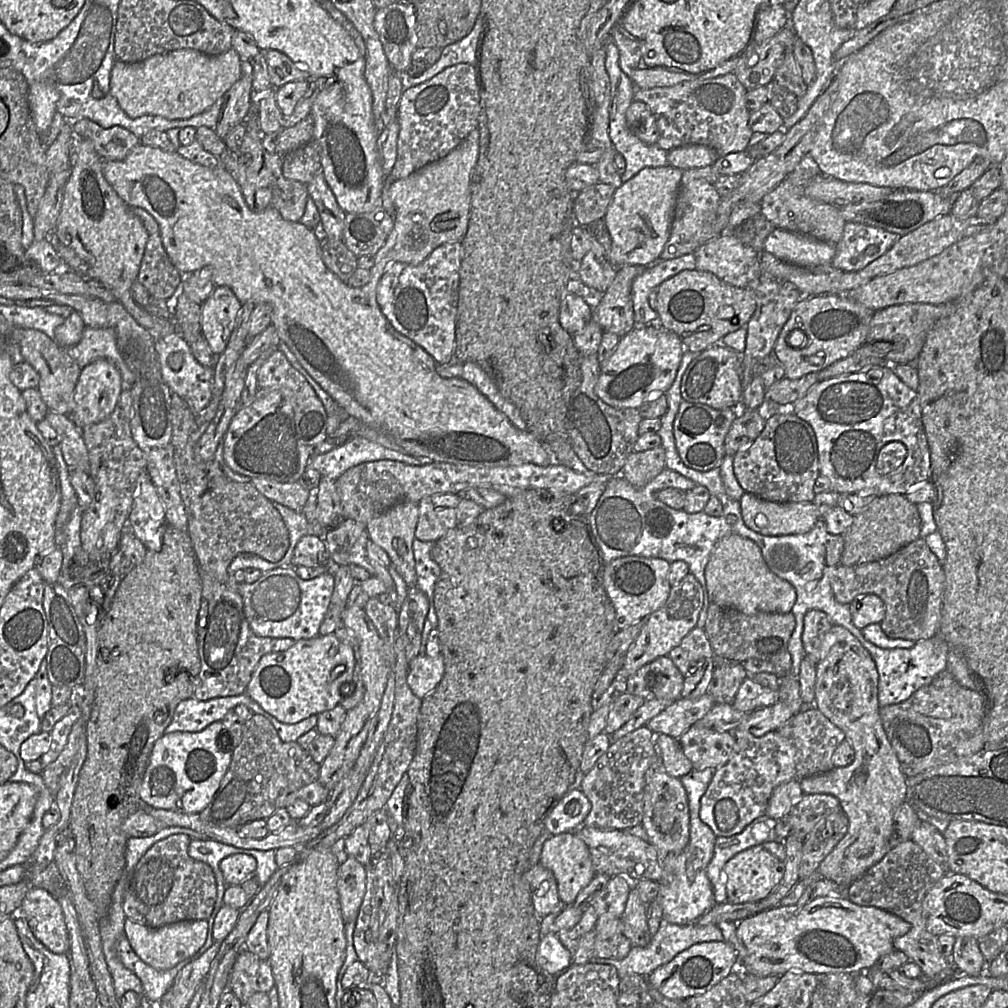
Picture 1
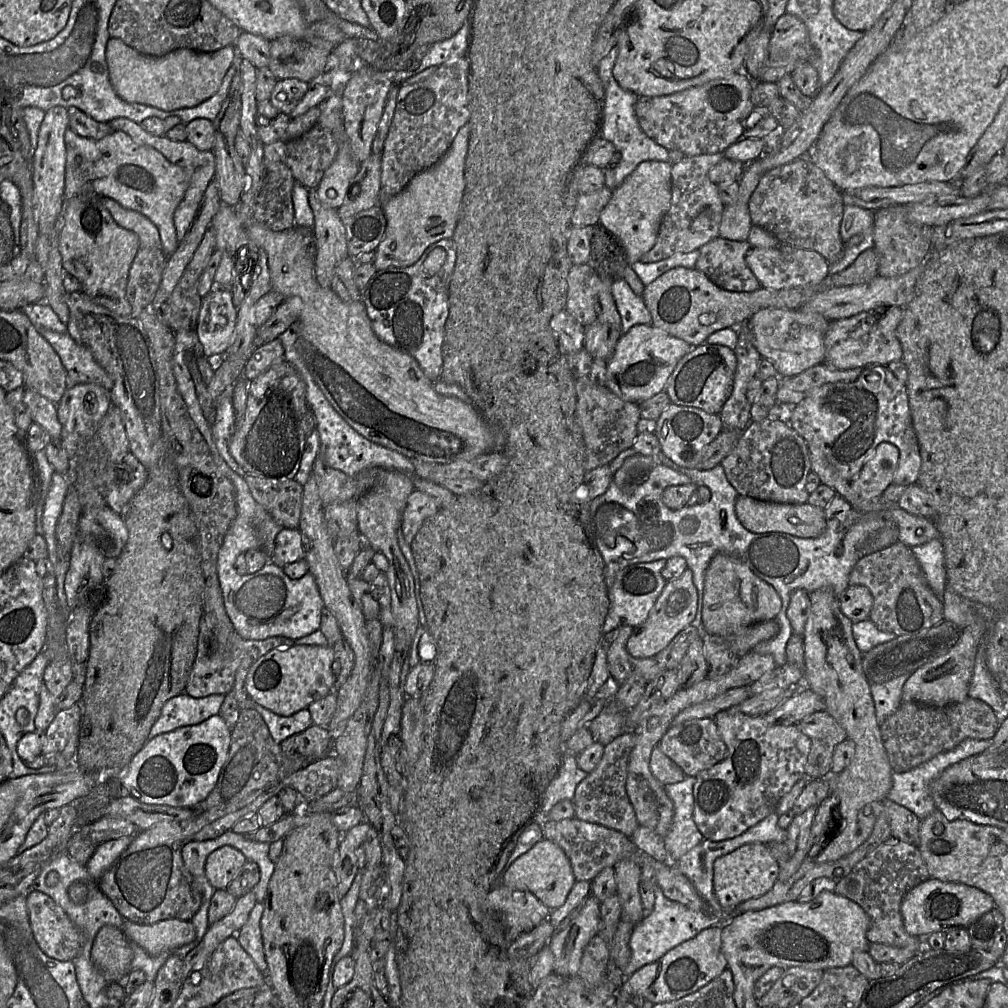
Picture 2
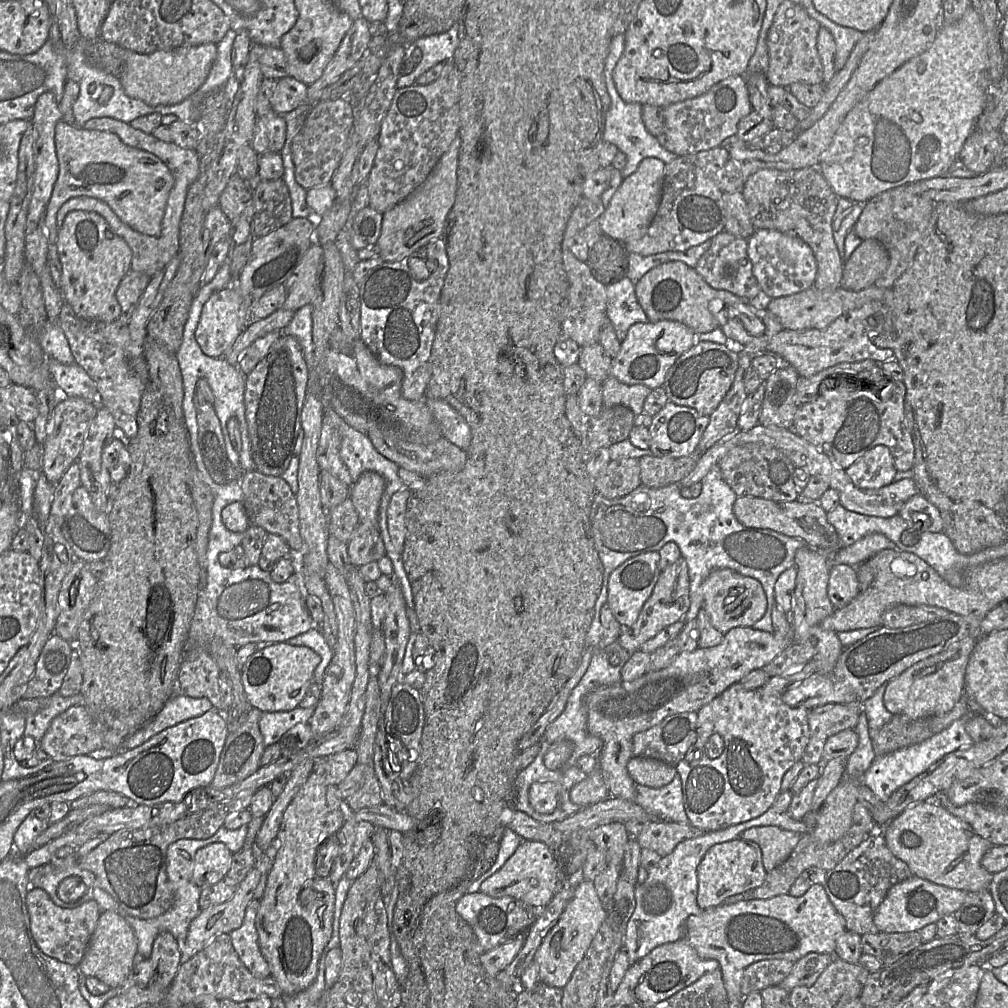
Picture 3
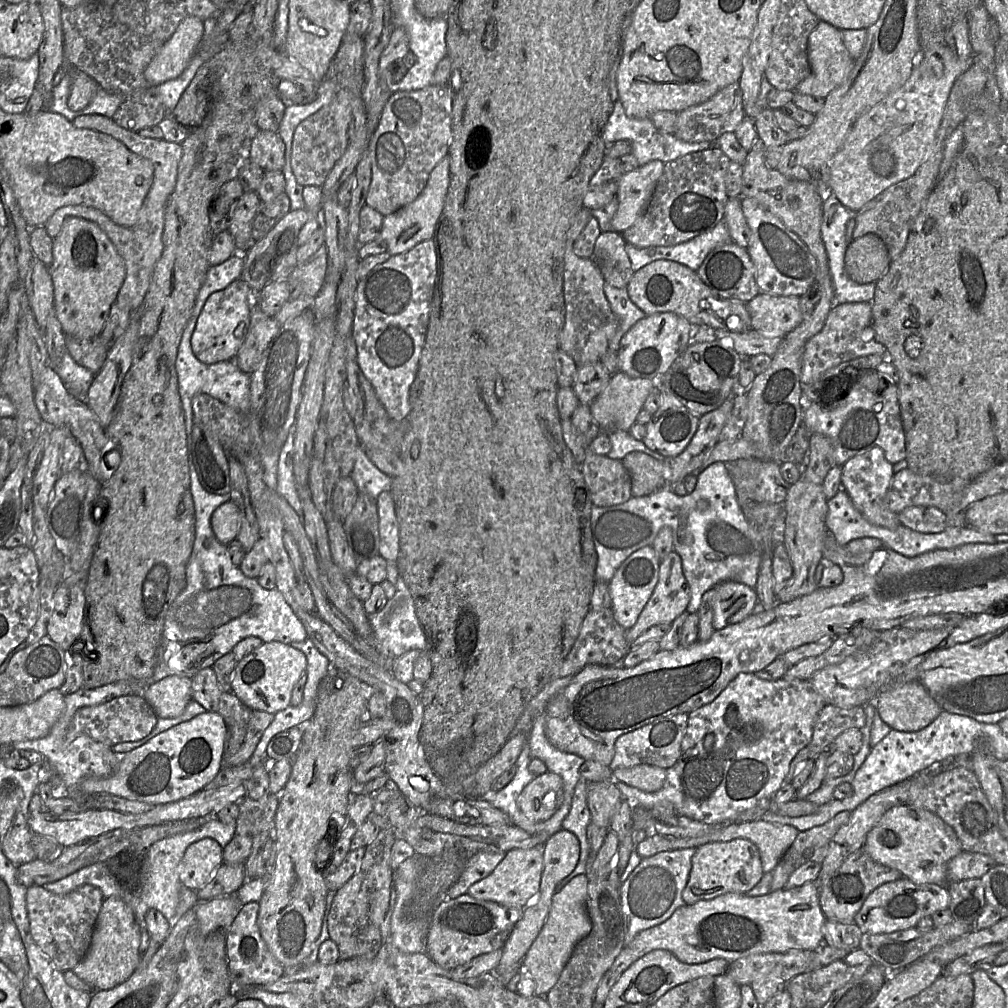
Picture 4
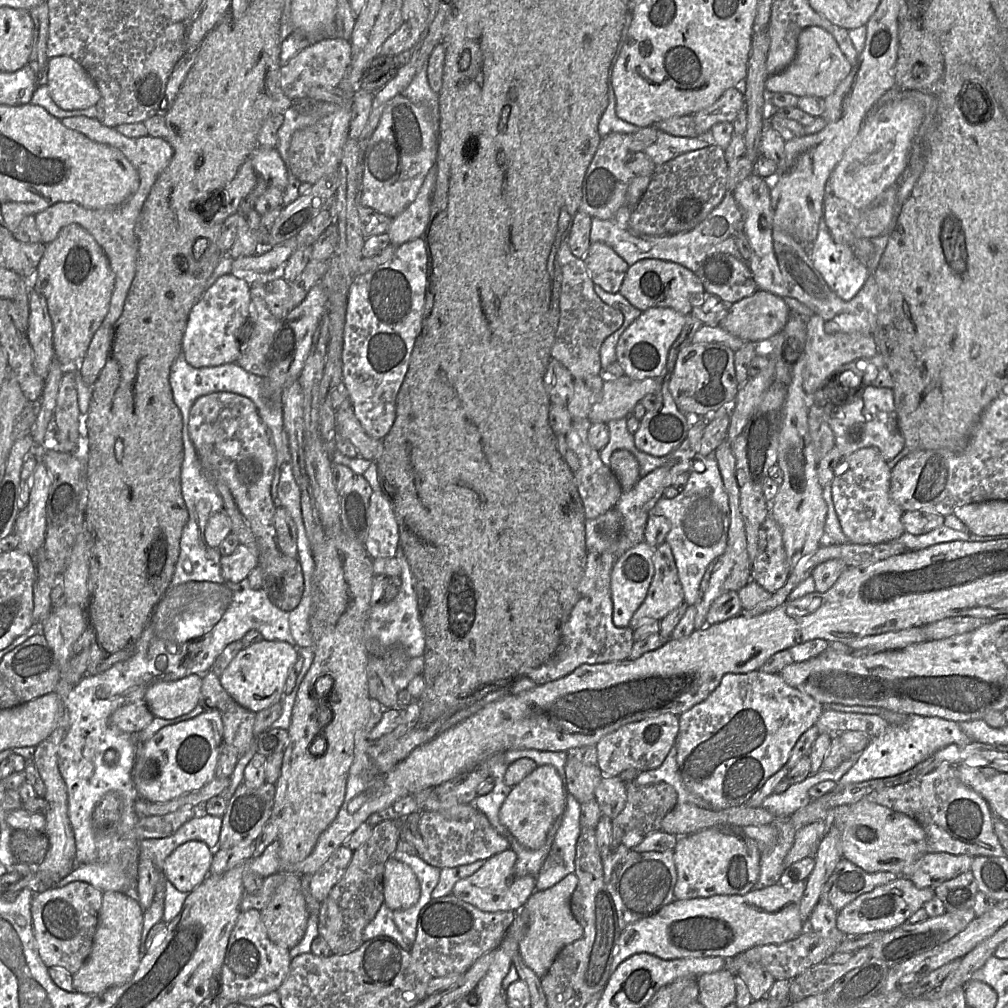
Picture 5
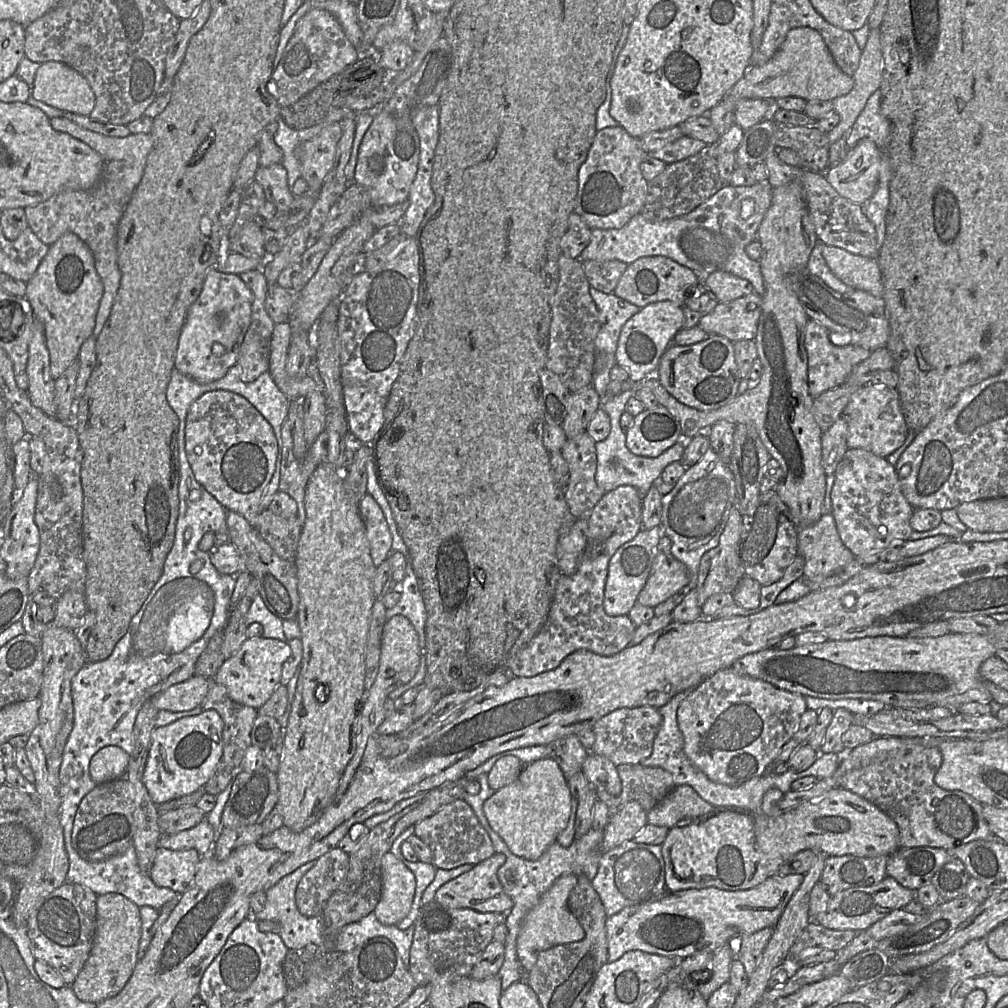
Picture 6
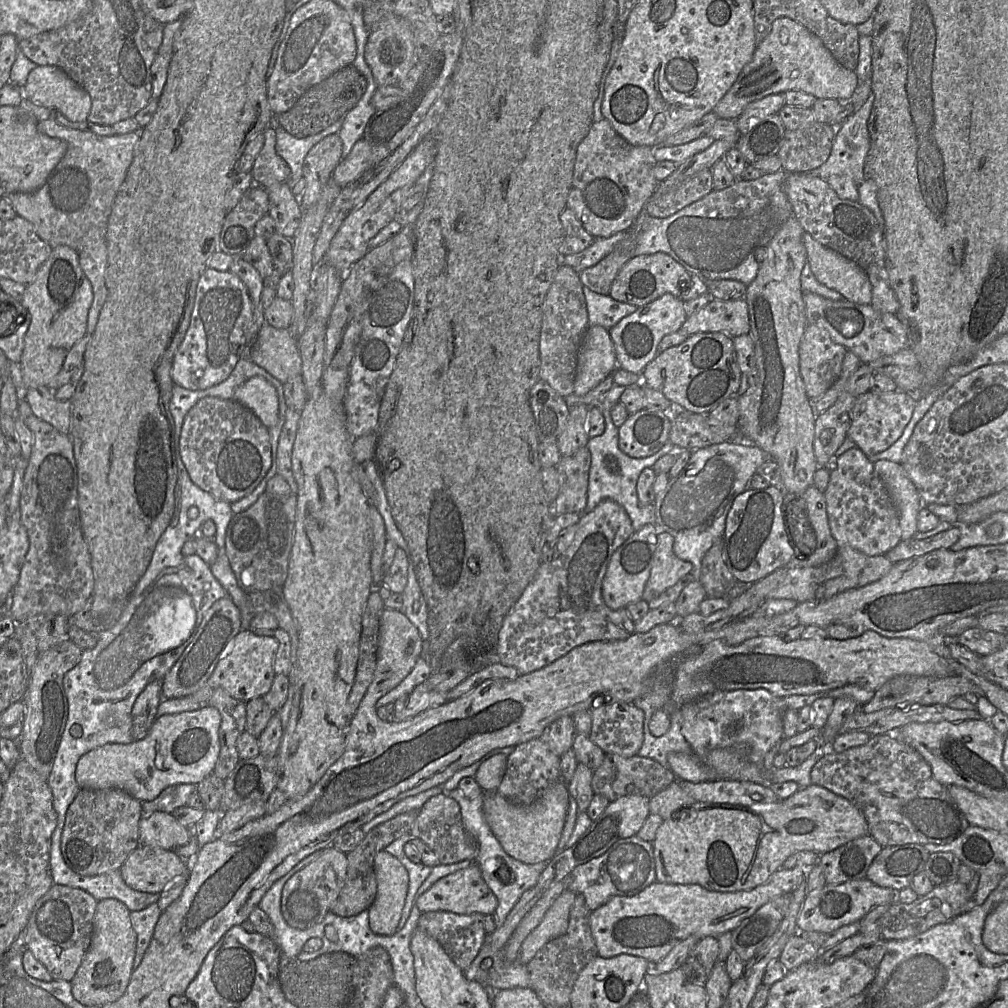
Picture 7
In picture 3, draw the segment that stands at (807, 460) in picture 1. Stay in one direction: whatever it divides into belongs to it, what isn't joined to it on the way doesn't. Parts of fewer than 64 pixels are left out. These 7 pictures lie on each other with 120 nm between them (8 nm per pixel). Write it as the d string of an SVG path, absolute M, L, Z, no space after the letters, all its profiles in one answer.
M747 443L730 450L718 462L723 480L738 496L752 496L778 502L796 501L800 490L793 481L795 465L781 450L771 445Z

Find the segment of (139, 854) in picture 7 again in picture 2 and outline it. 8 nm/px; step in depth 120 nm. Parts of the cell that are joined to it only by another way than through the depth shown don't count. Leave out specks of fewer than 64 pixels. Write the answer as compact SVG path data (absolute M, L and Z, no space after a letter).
M222 846L211 852L205 861L205 875L215 889L226 889L238 875L247 858L232 846Z

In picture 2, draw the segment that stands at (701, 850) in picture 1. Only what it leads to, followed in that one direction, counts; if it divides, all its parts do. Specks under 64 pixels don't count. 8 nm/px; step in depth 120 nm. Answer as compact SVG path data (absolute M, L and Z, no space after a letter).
M686 776L681 782L664 785L674 808L671 827L664 837L671 862L677 861L704 839L693 820L694 783L695 777Z

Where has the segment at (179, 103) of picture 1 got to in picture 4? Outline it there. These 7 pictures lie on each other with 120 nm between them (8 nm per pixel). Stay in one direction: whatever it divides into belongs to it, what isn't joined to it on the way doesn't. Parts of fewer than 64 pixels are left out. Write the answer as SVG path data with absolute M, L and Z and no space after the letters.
M194 16L184 18L147 65L144 71L147 83L157 87L179 77L196 53L204 33L202 20Z

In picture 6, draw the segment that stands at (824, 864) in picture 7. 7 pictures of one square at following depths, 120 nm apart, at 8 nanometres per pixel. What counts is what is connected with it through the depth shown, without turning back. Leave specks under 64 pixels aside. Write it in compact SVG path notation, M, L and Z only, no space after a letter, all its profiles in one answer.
M826 856L821 882L830 896L856 887L872 886L887 877L888 856Z

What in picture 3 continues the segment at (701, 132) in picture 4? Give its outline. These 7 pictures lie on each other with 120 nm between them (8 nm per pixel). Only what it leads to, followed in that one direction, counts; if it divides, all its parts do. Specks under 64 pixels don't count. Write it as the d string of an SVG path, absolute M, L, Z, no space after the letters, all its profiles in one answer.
M744 75L729 77L706 93L670 104L662 111L664 130L657 138L666 150L679 157L719 147L724 140L737 136L739 121L753 111L747 78Z

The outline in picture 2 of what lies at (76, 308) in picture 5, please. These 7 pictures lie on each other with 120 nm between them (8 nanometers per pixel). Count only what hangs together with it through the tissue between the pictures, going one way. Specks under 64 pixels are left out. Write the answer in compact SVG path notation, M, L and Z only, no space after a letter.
M82 193L64 201L63 223L60 231L59 250L63 268L67 275L75 278L81 286L81 292L88 295L97 304L123 316L131 317L132 306L126 297L129 271L140 249L139 237L134 232L119 226L104 207L102 199L96 193Z

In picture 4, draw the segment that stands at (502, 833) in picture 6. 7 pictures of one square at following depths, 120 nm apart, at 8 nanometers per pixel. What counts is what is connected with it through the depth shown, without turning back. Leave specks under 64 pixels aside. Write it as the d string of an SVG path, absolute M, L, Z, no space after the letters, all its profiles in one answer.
M549 771L528 783L516 800L519 810L531 823L551 818L562 801L563 781Z

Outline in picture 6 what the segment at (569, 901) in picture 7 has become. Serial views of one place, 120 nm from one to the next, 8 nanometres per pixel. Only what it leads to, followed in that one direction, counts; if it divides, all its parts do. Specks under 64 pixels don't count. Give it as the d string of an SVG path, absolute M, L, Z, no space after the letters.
M572 873L559 877L525 916L516 941L517 959L524 971L533 968L542 951L584 938L583 927L568 908L568 898L576 884L577 876Z

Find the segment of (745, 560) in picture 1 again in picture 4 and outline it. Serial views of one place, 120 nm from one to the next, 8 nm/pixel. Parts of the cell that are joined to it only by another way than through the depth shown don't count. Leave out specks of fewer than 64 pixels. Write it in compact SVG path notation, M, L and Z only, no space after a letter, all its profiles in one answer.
M727 580L714 588L712 625L715 630L743 621L758 603L755 589L743 583Z

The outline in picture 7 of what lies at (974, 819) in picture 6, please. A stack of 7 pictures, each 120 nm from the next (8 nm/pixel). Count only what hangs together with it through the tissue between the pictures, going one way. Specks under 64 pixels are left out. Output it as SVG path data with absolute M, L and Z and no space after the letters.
M892 733L873 735L866 744L849 748L843 752L827 751L827 753L813 765L810 772L810 778L813 784L824 787L831 792L846 798L854 806L856 806L866 818L869 835L871 835L883 847L904 845L909 843L921 845L947 844L958 838L971 825L966 819L964 813L949 794L947 787L934 779L929 763L917 750L896 738Z

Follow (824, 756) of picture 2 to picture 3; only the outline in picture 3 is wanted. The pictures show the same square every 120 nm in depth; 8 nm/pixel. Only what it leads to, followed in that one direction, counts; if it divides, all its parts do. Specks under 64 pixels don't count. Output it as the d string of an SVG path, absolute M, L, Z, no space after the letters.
M826 704L809 711L810 741L802 756L805 765L822 765L826 741L837 733L856 727L862 704Z

